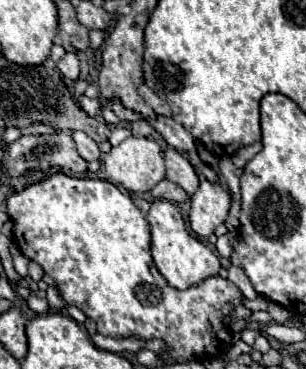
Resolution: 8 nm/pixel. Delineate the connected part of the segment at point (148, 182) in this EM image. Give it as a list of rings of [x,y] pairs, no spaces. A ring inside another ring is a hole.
[[[137,136],[125,138],[119,146],[111,148],[111,152],[103,156],[103,164],[105,164],[107,180],[111,180],[113,184],[119,184],[123,188],[127,188],[133,194],[149,192],[157,182],[161,182],[165,178],[163,150],[151,138],[137,138]]]

